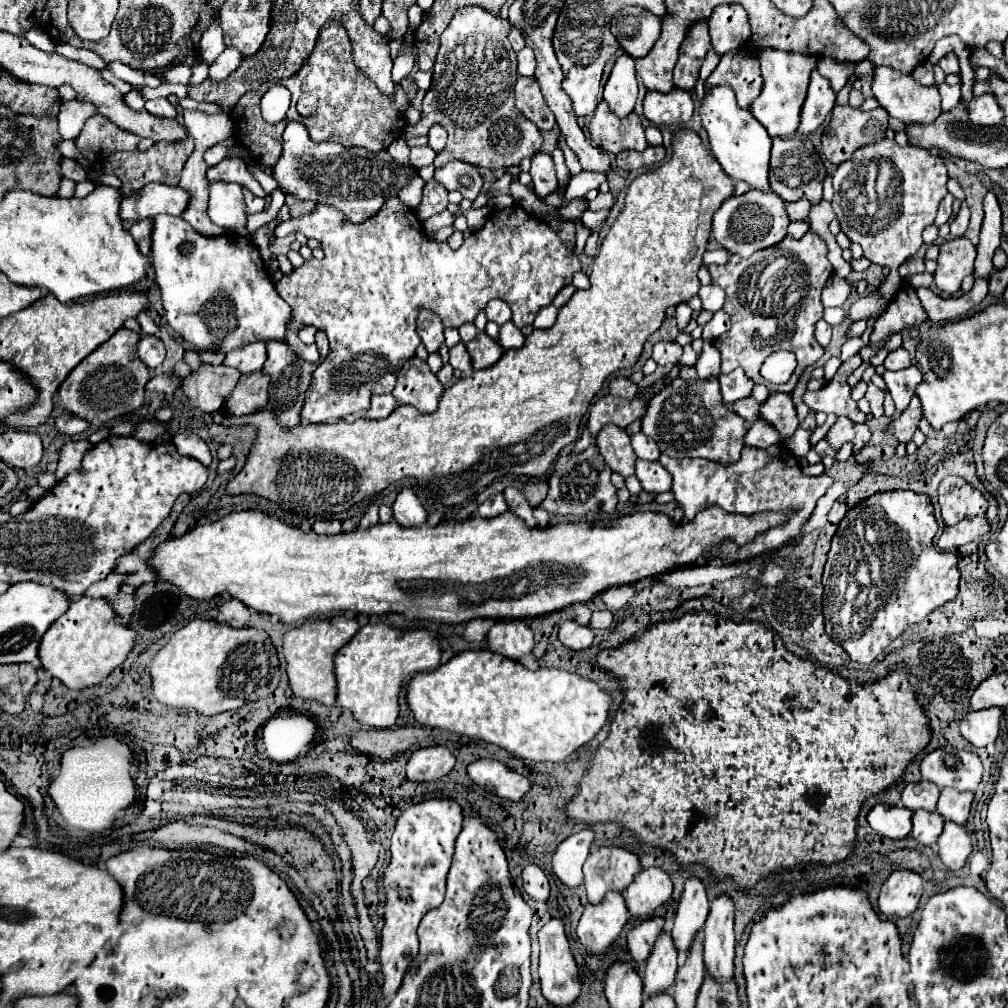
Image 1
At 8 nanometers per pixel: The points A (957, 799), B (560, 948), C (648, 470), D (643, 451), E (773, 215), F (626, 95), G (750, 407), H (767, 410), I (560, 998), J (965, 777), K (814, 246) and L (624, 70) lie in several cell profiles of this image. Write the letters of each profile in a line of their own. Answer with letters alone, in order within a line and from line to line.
A
B I
C
D
E
F L
G
H
J
K

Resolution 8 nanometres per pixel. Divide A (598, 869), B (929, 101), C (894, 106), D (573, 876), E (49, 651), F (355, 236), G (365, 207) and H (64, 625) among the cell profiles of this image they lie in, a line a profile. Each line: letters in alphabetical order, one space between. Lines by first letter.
A
B C
D
E H
F
G

